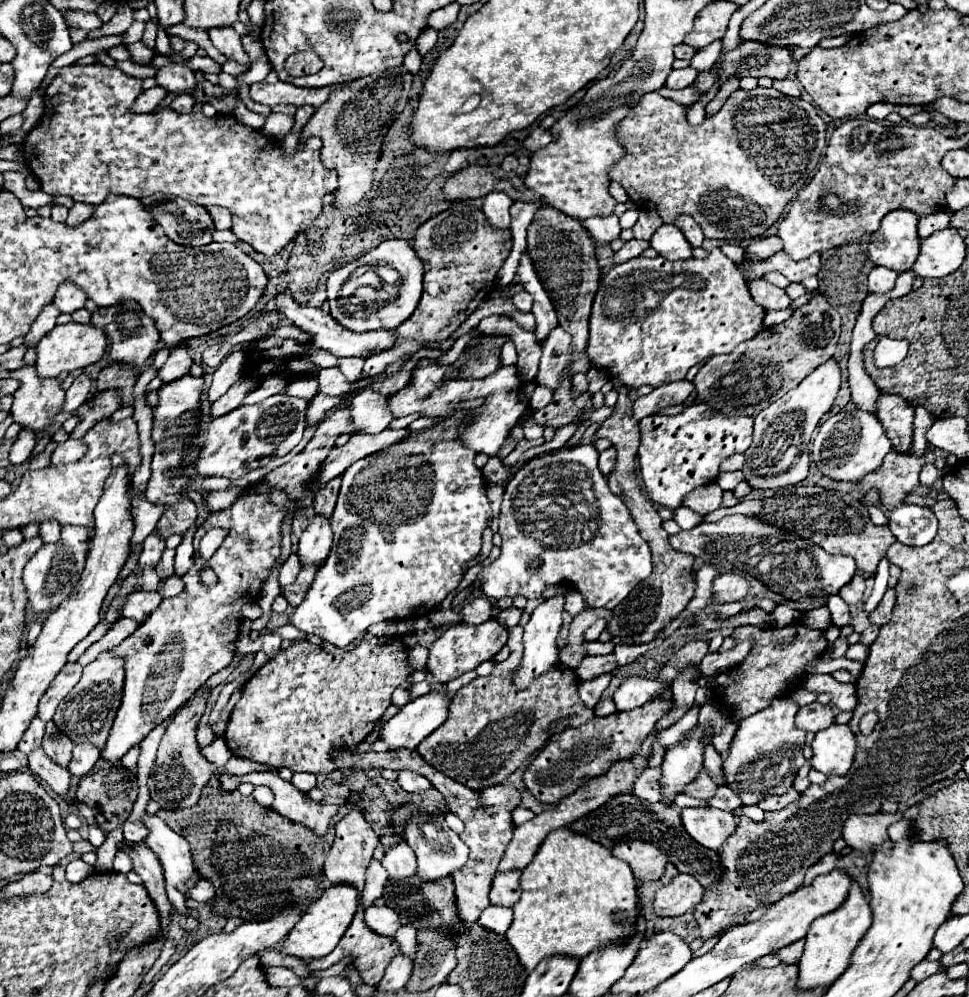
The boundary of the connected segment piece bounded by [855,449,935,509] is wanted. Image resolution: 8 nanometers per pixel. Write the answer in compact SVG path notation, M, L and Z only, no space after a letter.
M891 449L883 459L883 467L867 473L859 483L855 483L855 487L861 495L877 489L881 505L895 509L919 487L919 471L927 463L935 463L935 453L931 449L925 449L923 455L915 455L913 451L899 453Z

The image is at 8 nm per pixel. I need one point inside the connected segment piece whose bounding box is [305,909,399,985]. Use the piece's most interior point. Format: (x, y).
(372, 953)

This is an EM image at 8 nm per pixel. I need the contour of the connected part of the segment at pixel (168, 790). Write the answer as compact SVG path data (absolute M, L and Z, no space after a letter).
M207 693L199 699L193 699L179 715L173 717L173 721L169 723L161 743L159 743L159 751L157 751L157 759L155 759L155 765L151 769L151 775L149 775L149 793L151 793L151 799L159 803L159 807L163 809L163 805L167 807L177 807L177 809L183 809L183 807L191 807L199 801L199 795L201 795L201 789L207 785L207 781L217 773L231 773L231 775L245 775L249 771L267 771L269 767L263 765L263 763L255 763L251 759L243 759L243 757L231 757L229 763L219 769L215 767L213 763L209 763L201 753L199 753L199 745L195 741L195 727L199 723L199 717L203 715L203 709L205 709L205 703L207 703Z

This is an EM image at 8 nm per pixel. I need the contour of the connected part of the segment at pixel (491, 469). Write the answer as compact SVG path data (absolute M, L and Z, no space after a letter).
M489 457L487 465L481 471L483 471L483 477L489 485L499 485L499 483L507 483L513 469L515 469L513 465L511 467L503 465L503 461L499 457Z

